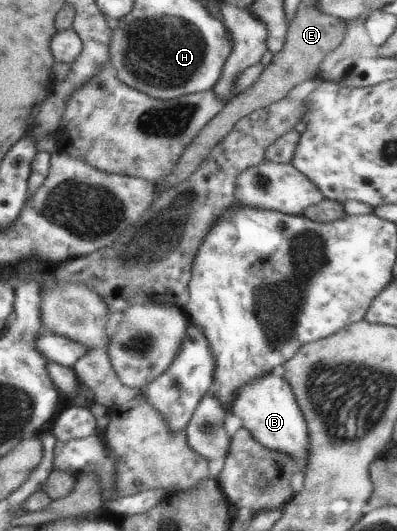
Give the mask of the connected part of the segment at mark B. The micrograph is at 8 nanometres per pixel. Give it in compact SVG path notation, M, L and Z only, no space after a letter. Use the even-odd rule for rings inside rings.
M274 371L251 385L244 386L239 391L239 397L231 403L231 413L240 417L242 425L251 431L255 438L269 450L276 450L285 457L292 457L293 461L305 465L311 458L312 439L308 431L308 423L302 409L291 390L291 384L282 376L281 372Z

